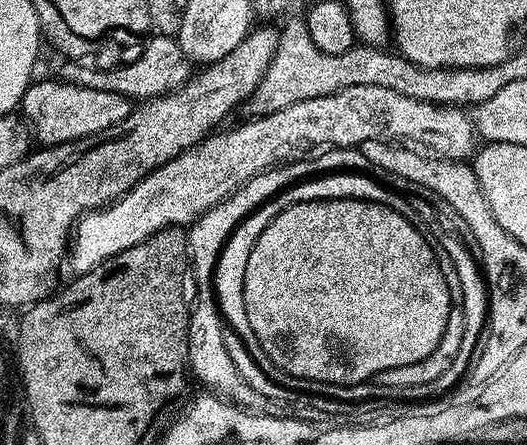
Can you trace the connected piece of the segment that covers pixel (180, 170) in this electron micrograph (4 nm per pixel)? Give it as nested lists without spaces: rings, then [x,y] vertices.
[[[374,85],[347,87],[331,95],[303,99],[303,103],[291,103],[291,107],[283,107],[283,111],[257,115],[249,120],[253,121],[243,122],[238,129],[229,129],[226,133],[214,132],[200,145],[193,146],[185,153],[180,153],[166,165],[152,169],[140,183],[131,187],[131,191],[124,193],[118,201],[111,202],[104,209],[94,209],[93,212],[85,213],[77,218],[76,226],[71,234],[71,244],[67,249],[67,265],[74,269],[72,272],[80,275],[91,271],[107,259],[143,243],[161,229],[192,225],[208,209],[230,197],[242,185],[246,185],[252,177],[264,173],[266,169],[298,161],[312,161],[314,157],[332,149],[359,147],[367,139],[392,139],[397,143],[418,141],[421,145],[430,145],[436,156],[449,163],[457,163],[453,161],[461,161],[464,157],[472,158],[475,153],[473,119],[464,108],[433,105],[429,101],[416,101],[407,95],[399,95],[399,91],[391,91],[387,87]]]

